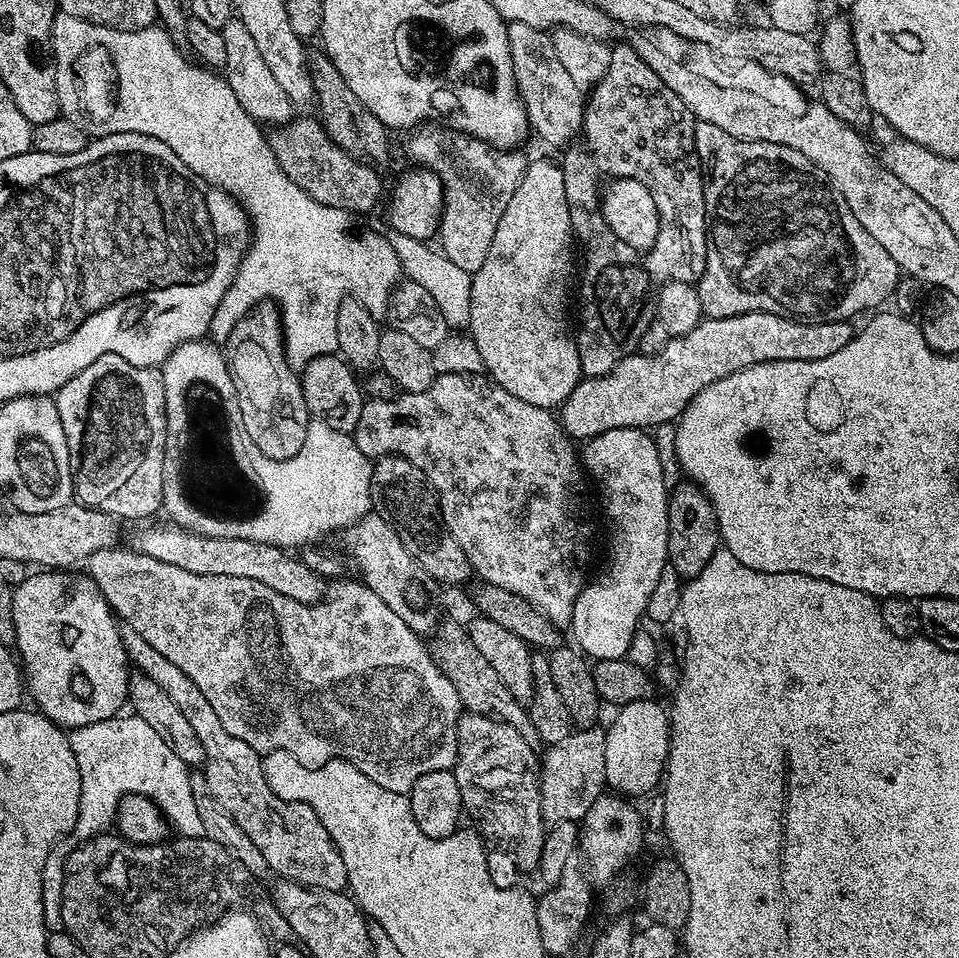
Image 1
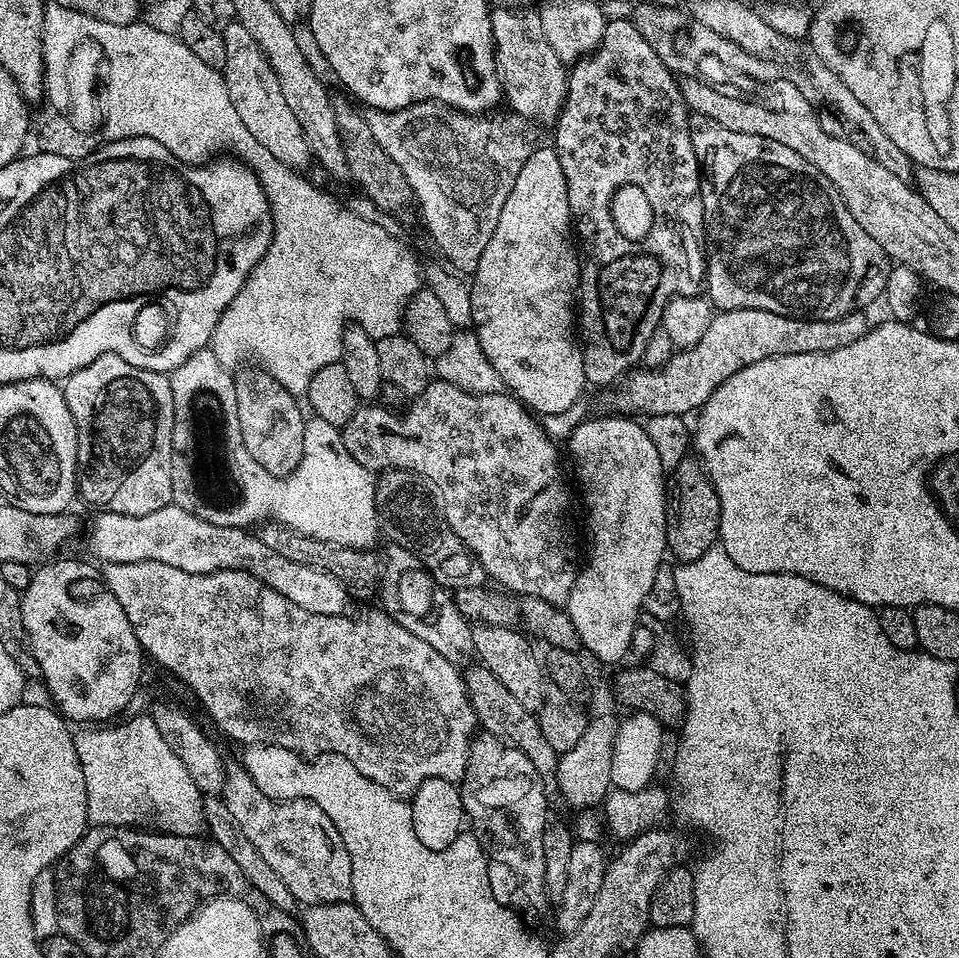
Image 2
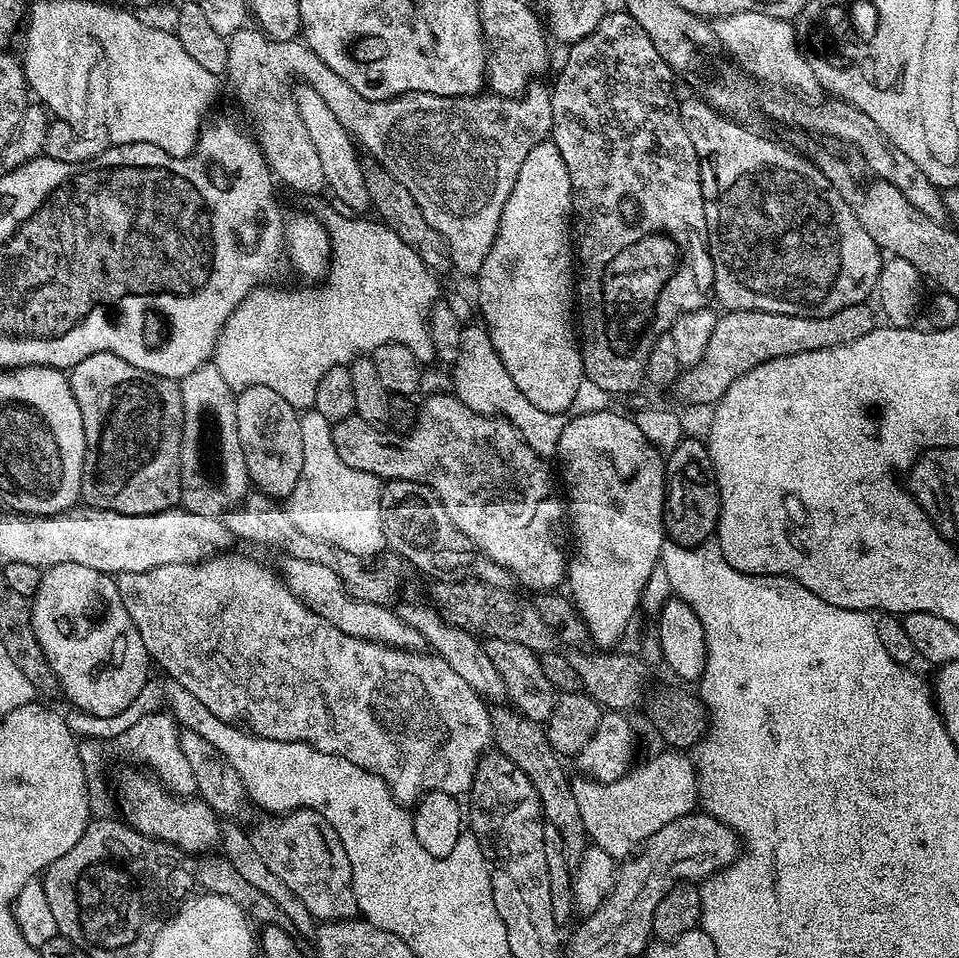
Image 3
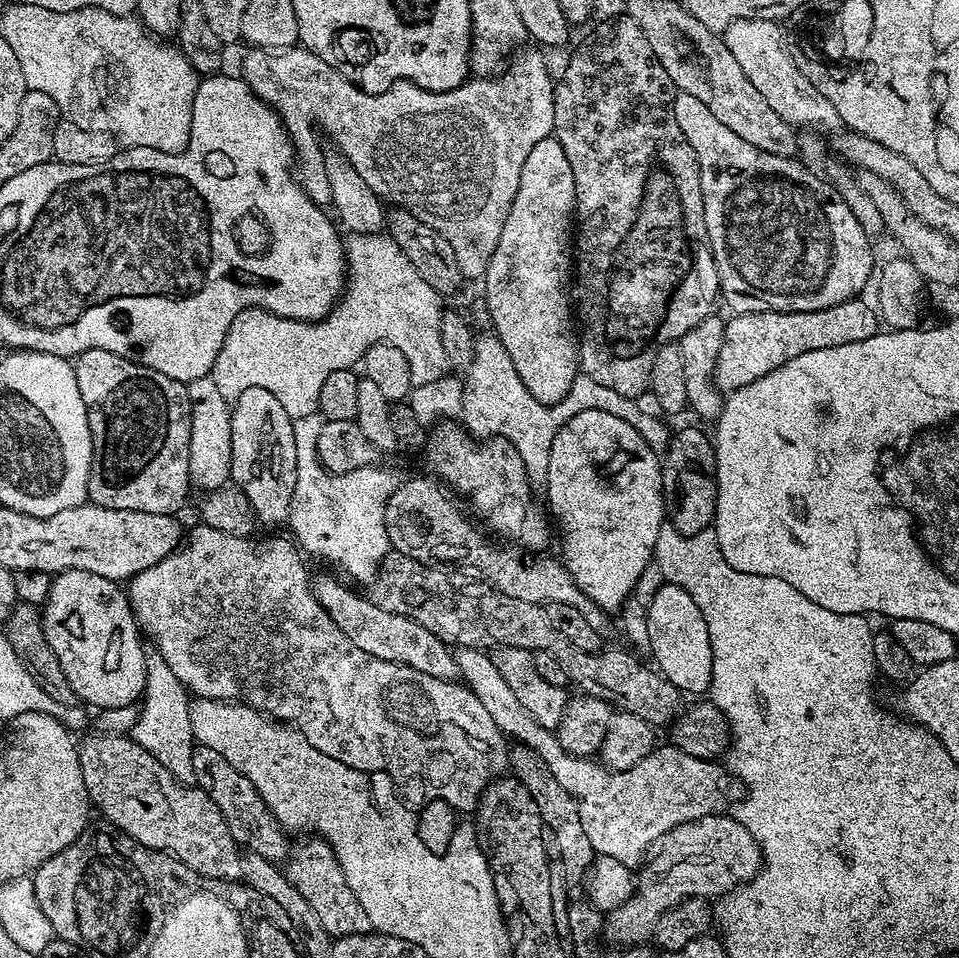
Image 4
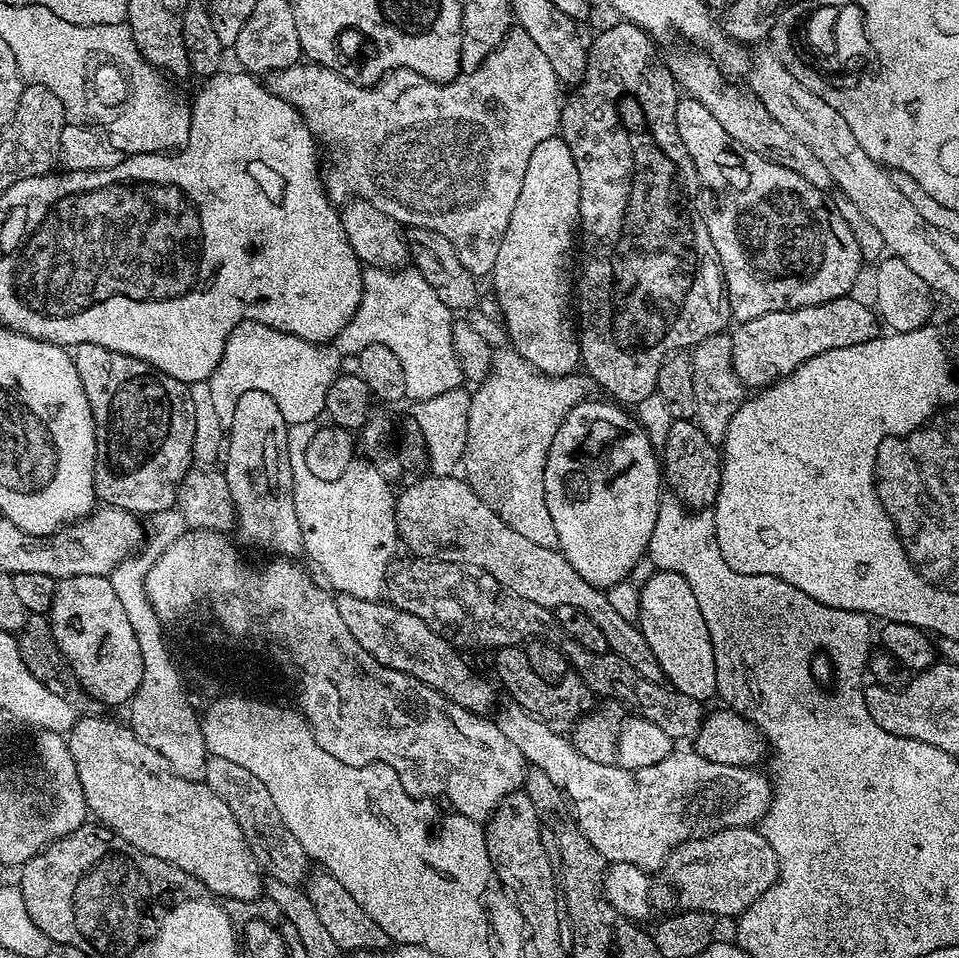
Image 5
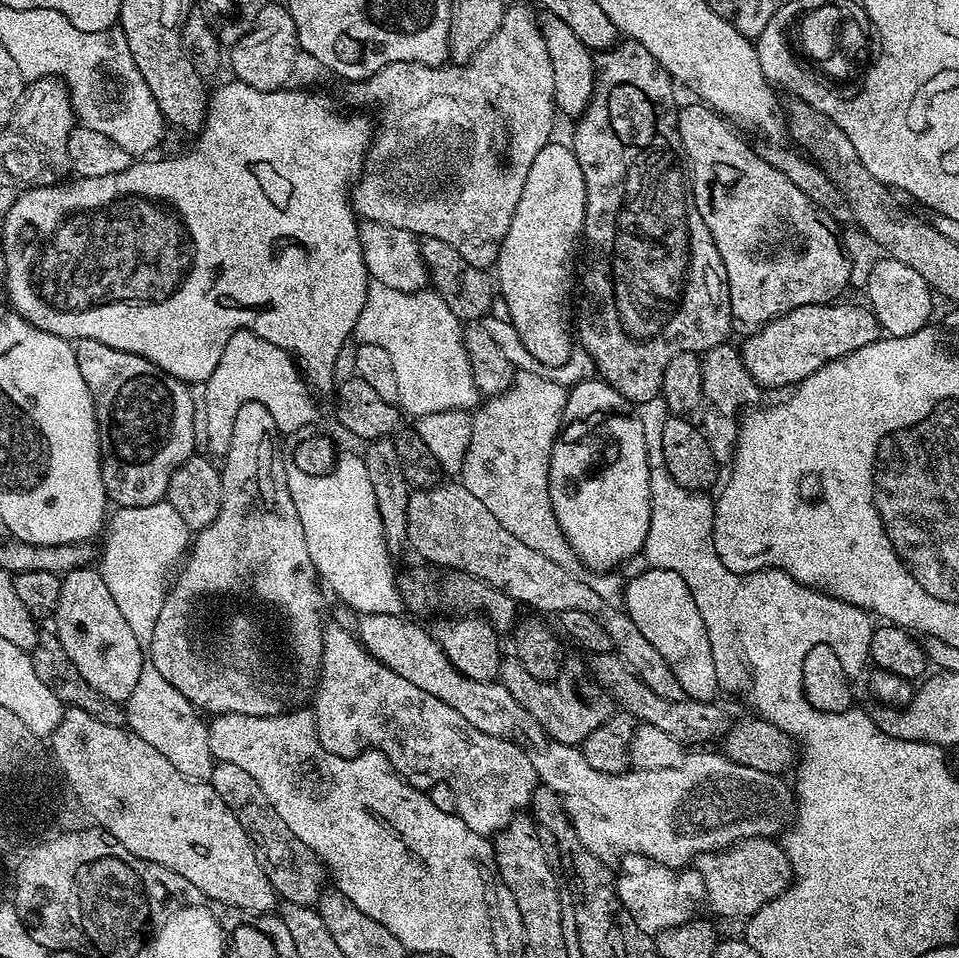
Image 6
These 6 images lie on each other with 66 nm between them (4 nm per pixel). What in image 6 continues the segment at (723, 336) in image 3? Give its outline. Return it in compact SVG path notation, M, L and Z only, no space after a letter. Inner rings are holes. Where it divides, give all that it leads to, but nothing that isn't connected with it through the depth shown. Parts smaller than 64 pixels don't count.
M829 302L795 308L762 326L759 332L743 337L739 345L740 357L750 378L754 378L754 382L764 390L791 389L801 384L810 374L814 374L814 370L881 339L882 329L871 308L863 303L840 303Z

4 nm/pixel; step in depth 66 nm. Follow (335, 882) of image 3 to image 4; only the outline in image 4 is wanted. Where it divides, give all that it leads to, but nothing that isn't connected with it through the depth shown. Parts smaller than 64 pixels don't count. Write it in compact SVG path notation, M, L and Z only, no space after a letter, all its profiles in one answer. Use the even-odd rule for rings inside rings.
M312 838L316 840L304 840L300 845L293 847L289 851L286 863L283 865L282 872L287 876L290 883L306 898L307 905L314 910L314 914L318 916L322 926L332 938L341 936L349 936L350 934L366 934L373 931L370 918L366 918L366 910L362 910L362 905L358 903L358 898L354 898L354 890L350 890L350 886L346 886L346 874L342 874L342 866L338 866L338 858L334 854L334 850L323 838Z

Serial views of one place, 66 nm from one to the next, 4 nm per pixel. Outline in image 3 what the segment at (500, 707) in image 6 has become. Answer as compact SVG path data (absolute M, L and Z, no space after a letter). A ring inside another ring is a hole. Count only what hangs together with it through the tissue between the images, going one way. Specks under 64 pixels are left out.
M284 556L281 559L279 575L284 585L291 590L302 603L308 605L308 609L318 618L326 618L330 626L342 630L342 634L350 634L359 640L369 640L375 644L385 644L387 648L401 648L407 652L425 651L426 645L422 634L414 630L391 607L374 602L362 602L355 600L342 586L338 574L334 574L327 566L321 566L318 562L302 562L302 558Z

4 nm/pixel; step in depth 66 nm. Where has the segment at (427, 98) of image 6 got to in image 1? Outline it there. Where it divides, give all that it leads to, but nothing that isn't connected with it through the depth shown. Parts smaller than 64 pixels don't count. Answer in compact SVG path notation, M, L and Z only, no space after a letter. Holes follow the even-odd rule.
M233 18L226 22L220 33L226 42L226 66L223 71L226 73L228 85L234 90L246 114L264 126L283 126L289 123L294 116L293 105L288 103L286 90L278 86L274 74L270 74L270 69L266 67L266 62L262 62L262 54L258 54L254 38L250 38L250 30L246 30L240 20ZM420 126L411 133L412 136L408 140L408 156L417 165L431 168L433 172L439 176L440 180L444 183L444 212L440 216L440 230L438 233L438 241L440 240L439 247L442 249L446 258L450 258L450 262L454 262L454 266L461 267L462 270L474 273L478 270L478 266L482 266L482 262L486 262L486 250L490 250L490 242L494 242L494 230L498 230L498 222L502 218L502 214L506 210L506 206L510 202L510 198L514 194L514 190L518 186L518 182L524 176L524 169L526 167L526 159L520 153L520 150L505 150L502 148L493 148L489 146L485 140L476 140L472 136L467 136L465 132L449 131L447 127L444 128L424 128L428 126Z

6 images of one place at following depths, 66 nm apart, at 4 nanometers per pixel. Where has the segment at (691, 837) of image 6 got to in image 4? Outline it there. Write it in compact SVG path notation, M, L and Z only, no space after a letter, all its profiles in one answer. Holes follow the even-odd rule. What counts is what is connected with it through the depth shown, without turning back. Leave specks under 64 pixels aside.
M457 647L454 655L460 671L459 677L467 687L471 688L478 702L482 702L482 707L490 713L490 718L494 718L494 726L498 726L498 730L504 733L505 737L534 750L534 754L538 754L538 758L542 758L542 762L550 766L550 774L558 778L562 790L566 790L576 799L578 814L582 818L582 830L586 830L586 838L590 838L590 846L596 856L609 855L610 858L618 859L628 868L639 869L653 845L674 826L682 826L686 822L694 822L704 816L715 816L727 809L724 807L728 804L730 776L719 763L694 758L668 742L665 743L665 748L663 746L653 748L650 755L642 758L642 762L638 762L638 766L630 770L613 772L611 768L604 767L603 763L595 759L581 758L562 750L555 731L538 726L538 722L534 722L531 714L522 707L522 702L518 702L517 696L511 692L510 686L502 679L502 674L498 674L498 669L495 668L491 655L487 651L479 648Z

